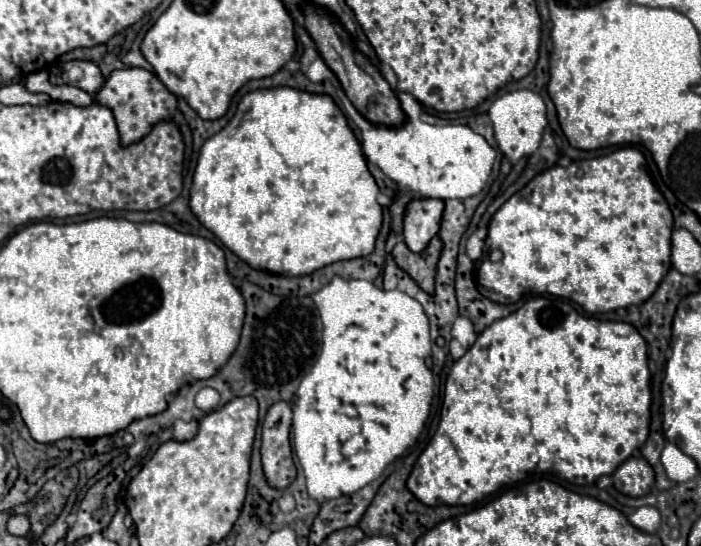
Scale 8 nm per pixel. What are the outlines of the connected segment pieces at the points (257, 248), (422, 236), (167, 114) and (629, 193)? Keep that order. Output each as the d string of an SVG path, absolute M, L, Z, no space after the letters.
M276 86L276 88L260 88L250 94L246 94L234 118L228 122L226 128L222 128L218 134L208 138L202 146L202 152L198 156L198 166L194 170L192 190L190 190L190 208L196 214L196 218L206 226L220 242L230 248L238 258L248 262L256 270L266 270L272 274L286 274L286 276L306 276L312 274L328 264L340 262L340 260L352 260L360 256L368 256L374 252L374 244L378 238L378 232L382 228L382 206L376 200L378 186L368 170L362 146L348 126L348 120L344 112L336 106L336 102L326 94L310 94L304 90L296 90L290 86Z
M414 200L408 204L404 218L404 242L412 252L422 252L440 230L444 202L440 200Z
M122 68L112 72L104 88L96 94L96 102L112 108L124 146L144 138L156 122L170 120L178 108L176 96L164 84L160 84L160 80L152 72L144 68Z
M628 146L628 148L620 148L614 150L612 154L606 156L598 156L592 160L576 160L570 166L562 168L562 166L554 166L542 174L538 174L532 182L528 182L520 192L516 192L492 218L490 226L488 226L488 238L486 238L486 248L500 248L504 252L504 258L500 262L490 262L488 258L484 258L478 264L478 286L480 292L500 304L510 304L520 300L524 294L554 294L560 298L570 298L576 304L580 304L586 312L590 314L598 314L598 312L610 312L610 310L618 310L618 308L626 308L632 304L642 304L644 300L648 300L654 290L658 288L660 280L666 276L666 272L670 270L672 262L670 262L670 246L672 246L672 228L674 228L674 218L672 212L668 208L666 198L662 196L662 192L652 184L648 172L644 170L644 162L646 156L642 154L642 150Z

